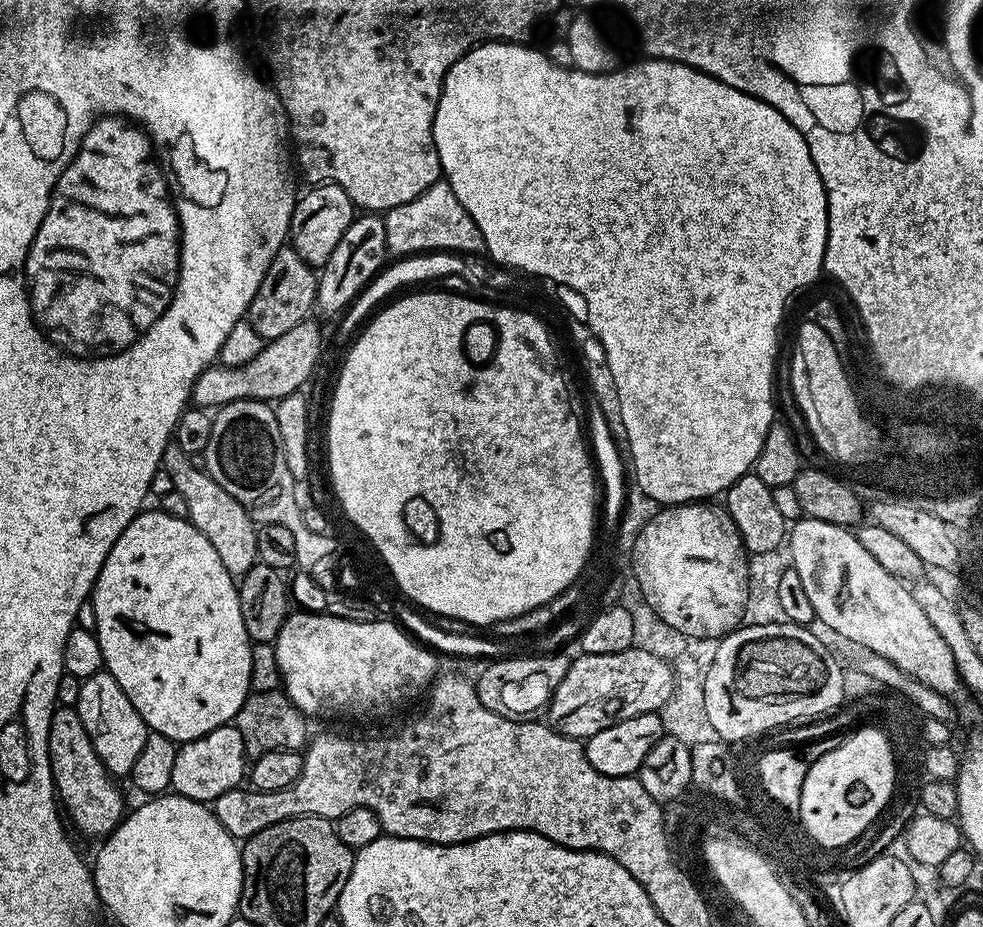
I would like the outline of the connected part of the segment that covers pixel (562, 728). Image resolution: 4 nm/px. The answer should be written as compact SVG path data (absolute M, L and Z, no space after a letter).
M633 646L618 654L580 654L577 657L577 660L573 659L569 663L566 678L562 678L558 690L554 690L551 700L546 705L548 727L554 729L555 732L561 732L563 736L571 736L573 740L584 742L588 737L598 734L598 730L606 730L606 726L610 726L610 718L606 718L602 708L608 700L622 702L622 696L628 698L628 704L622 708L624 710L622 720L625 720L647 712L659 713L664 703L672 696L674 677L671 666L664 656L655 656L646 648Z

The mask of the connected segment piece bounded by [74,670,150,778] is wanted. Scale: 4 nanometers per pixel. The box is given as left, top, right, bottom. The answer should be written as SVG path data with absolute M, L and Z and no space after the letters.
M101 670L81 683L78 702L74 707L82 718L82 726L86 726L86 734L90 734L90 742L94 742L94 750L105 769L113 777L127 777L142 751L142 745L146 743L150 729L142 714L134 710L134 702L126 698L126 690L118 686L116 679L107 670Z

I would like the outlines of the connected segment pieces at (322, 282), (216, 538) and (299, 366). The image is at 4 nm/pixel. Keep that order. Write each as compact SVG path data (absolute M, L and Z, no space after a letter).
M357 215L349 229L342 234L341 241L334 247L329 260L319 269L316 281L316 308L324 311L328 316L334 315L335 312L343 313L352 301L376 279L378 273L385 267L389 256L383 215Z
M174 442L169 443L164 452L162 468L170 474L170 482L174 482L175 491L182 494L182 499L186 501L187 519L202 534L206 534L206 539L210 541L210 546L214 546L218 558L222 558L222 566L226 566L233 578L245 576L258 562L258 525L252 515L244 509L242 502L238 502L238 498L234 498L234 494L222 490L222 486L218 486L218 482L214 482L208 472L190 466L189 456Z
M315 319L303 320L294 330L282 334L282 338L267 341L261 347L256 358L238 368L229 366L213 366L204 369L204 372L194 382L192 387L191 403L198 408L215 409L221 404L229 404L232 400L263 400L265 402L275 402L292 392L299 392L305 386L304 383L312 376L312 371L316 368L316 363L320 360L320 328L314 322Z

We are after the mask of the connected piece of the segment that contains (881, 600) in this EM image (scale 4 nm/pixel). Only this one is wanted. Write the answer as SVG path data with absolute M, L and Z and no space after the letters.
M801 518L791 525L787 533L786 551L790 557L790 567L798 570L798 578L802 578L802 587L814 605L816 618L838 630L854 646L889 659L906 674L932 687L934 691L951 694L955 690L958 673L950 646L946 646L942 634L930 626L930 618L922 614L922 606L914 602L912 588L904 585L907 583L902 582L901 577L892 576L882 566L878 566L876 559L862 547L862 542L858 542L855 531L839 528L830 522Z

